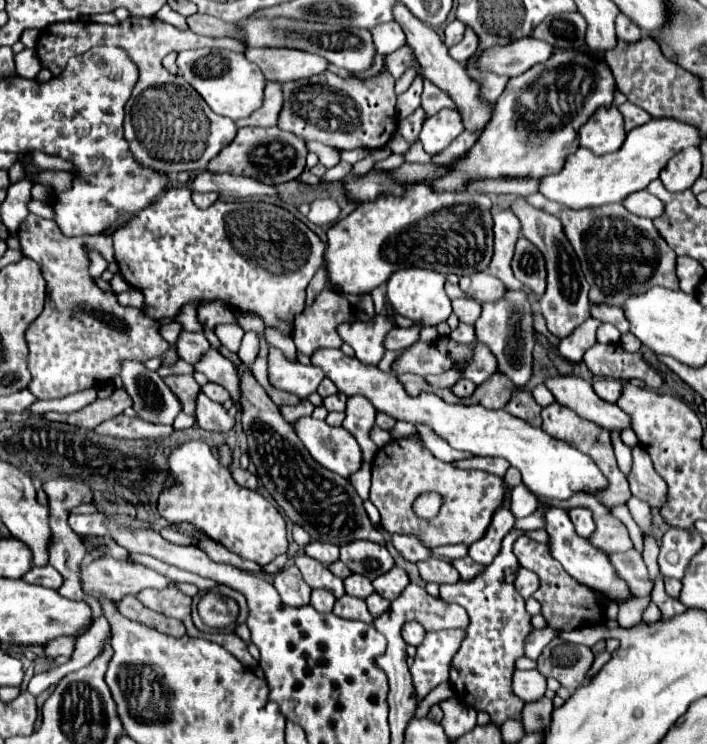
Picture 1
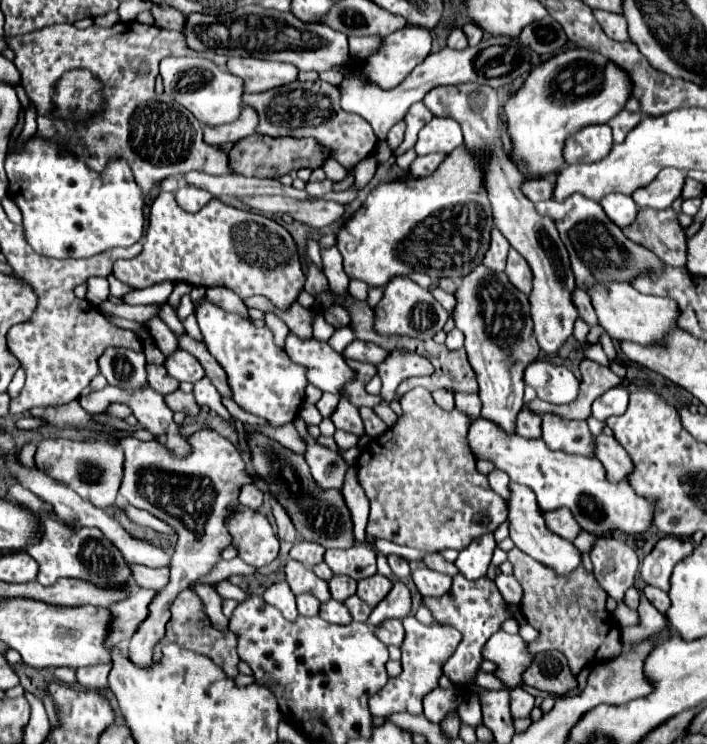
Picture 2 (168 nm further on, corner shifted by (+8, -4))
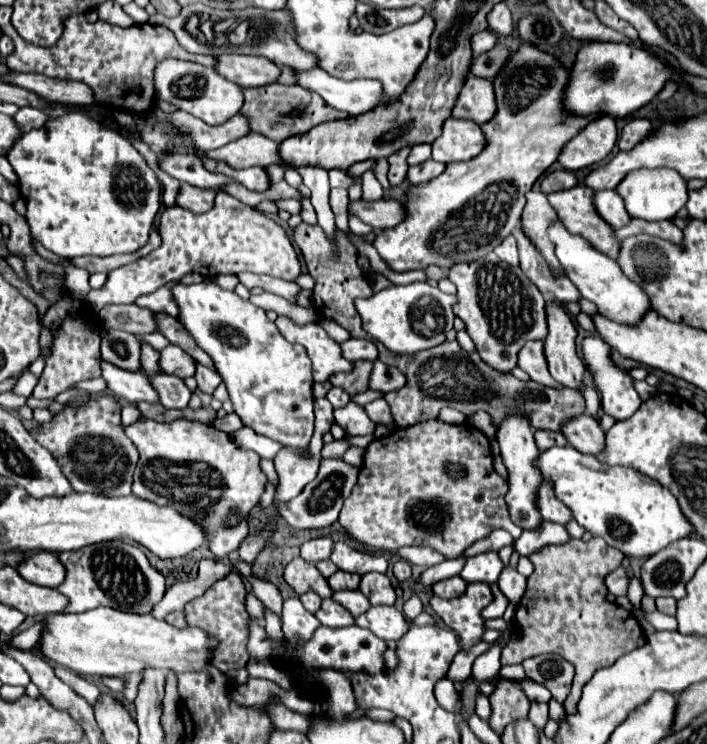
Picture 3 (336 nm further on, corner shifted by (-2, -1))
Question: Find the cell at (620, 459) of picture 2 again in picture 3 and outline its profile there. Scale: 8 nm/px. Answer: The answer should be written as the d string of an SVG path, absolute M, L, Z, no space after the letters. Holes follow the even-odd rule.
M581 414L573 420L569 420L567 424L563 424L561 432L565 434L567 442L577 448L583 454L591 454L591 456L599 456L603 454L603 436L605 432L599 428L599 422L589 416L589 414Z

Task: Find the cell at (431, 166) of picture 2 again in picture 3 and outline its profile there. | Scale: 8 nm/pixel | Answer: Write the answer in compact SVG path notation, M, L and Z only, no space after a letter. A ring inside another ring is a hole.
M425 160L417 166L411 166L407 176L409 176L411 184L421 184L421 182L427 182L427 180L439 176L443 172L443 168L445 168L445 164L439 164L435 160Z

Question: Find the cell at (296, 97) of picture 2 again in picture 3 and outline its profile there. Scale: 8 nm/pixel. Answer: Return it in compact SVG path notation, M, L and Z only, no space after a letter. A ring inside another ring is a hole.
M275 82L275 84L267 84L259 88L247 88L243 90L243 94L245 94L245 104L241 112L251 120L251 130L275 142L283 142L287 134L303 134L305 114L307 114L307 130L321 122L349 118L347 112L339 112L337 108L331 108L323 98L319 98L317 92L307 92L307 88L299 88L299 86L285 86Z

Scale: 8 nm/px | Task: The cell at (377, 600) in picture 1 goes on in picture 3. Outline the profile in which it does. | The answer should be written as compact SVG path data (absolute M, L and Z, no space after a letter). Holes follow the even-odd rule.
M347 590L347 592L335 592L333 598L343 604L355 618L361 616L363 612L367 612L367 608L371 606L371 602L367 600L367 596L363 596L359 590Z

